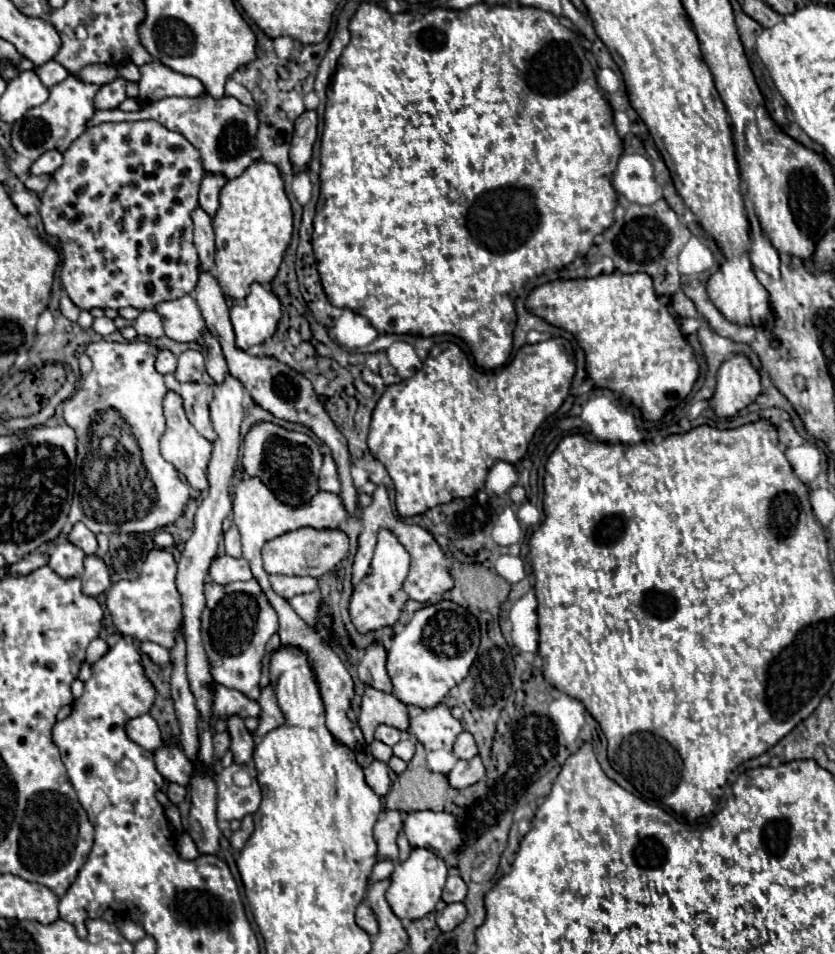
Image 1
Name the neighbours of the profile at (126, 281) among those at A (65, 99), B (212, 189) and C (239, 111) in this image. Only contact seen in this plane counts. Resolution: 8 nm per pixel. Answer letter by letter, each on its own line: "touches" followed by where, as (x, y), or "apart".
A: touches (75, 139)
B: touches (199, 189)
C: touches (163, 126)

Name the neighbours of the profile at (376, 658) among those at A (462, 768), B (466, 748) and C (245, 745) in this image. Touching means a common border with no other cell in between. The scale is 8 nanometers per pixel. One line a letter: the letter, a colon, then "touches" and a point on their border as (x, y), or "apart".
A: apart
B: apart
C: apart

